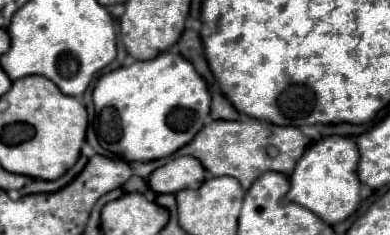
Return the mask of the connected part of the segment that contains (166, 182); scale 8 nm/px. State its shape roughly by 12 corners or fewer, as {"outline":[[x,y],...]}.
{"outline":[[179,156],[147,178],[155,194],[199,188],[205,168]]}

